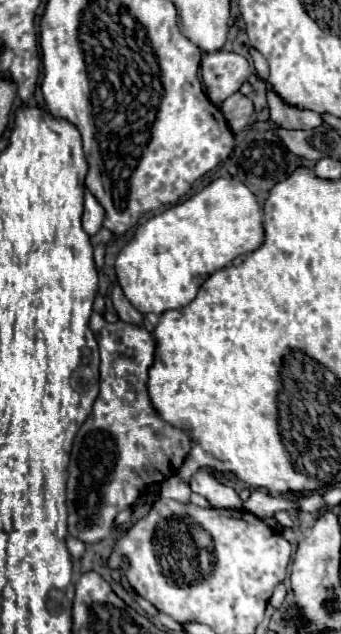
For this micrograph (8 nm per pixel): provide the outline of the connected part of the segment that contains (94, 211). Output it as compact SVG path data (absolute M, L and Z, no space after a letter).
M87 190L85 192L85 212L83 212L83 230L89 236L95 236L101 230L101 226L103 226L103 218L105 218L105 208Z

